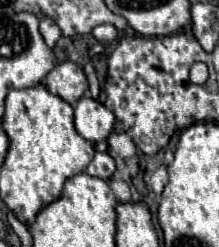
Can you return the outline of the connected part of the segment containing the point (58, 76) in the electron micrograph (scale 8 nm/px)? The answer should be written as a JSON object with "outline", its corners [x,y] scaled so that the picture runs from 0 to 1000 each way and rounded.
{"outline":[[[333,247],[260,255],[215,296],[205,336],[242,385],[269,385],[279,401],[297,401],[324,425],[342,425],[342,409],[361,409],[397,368],[397,312],[379,279]]]}

